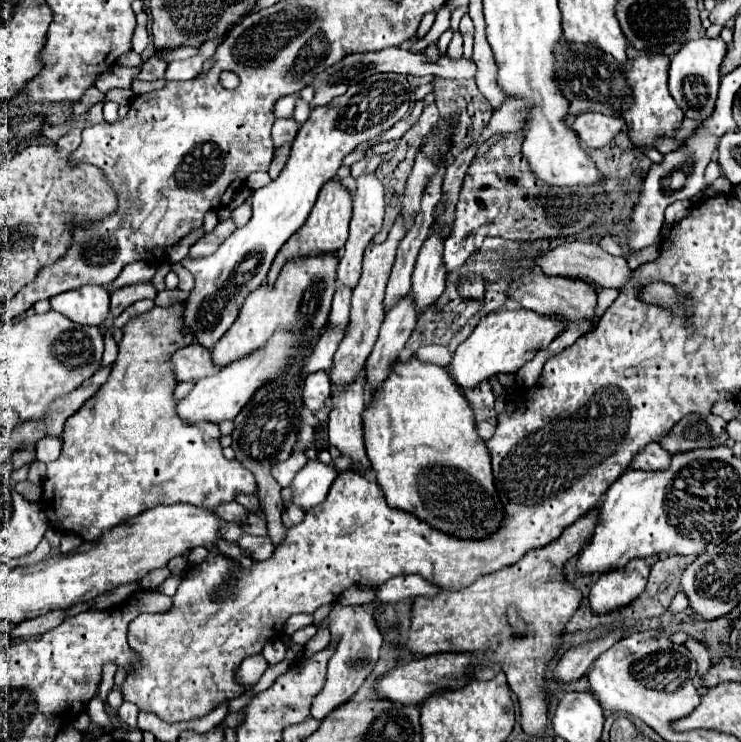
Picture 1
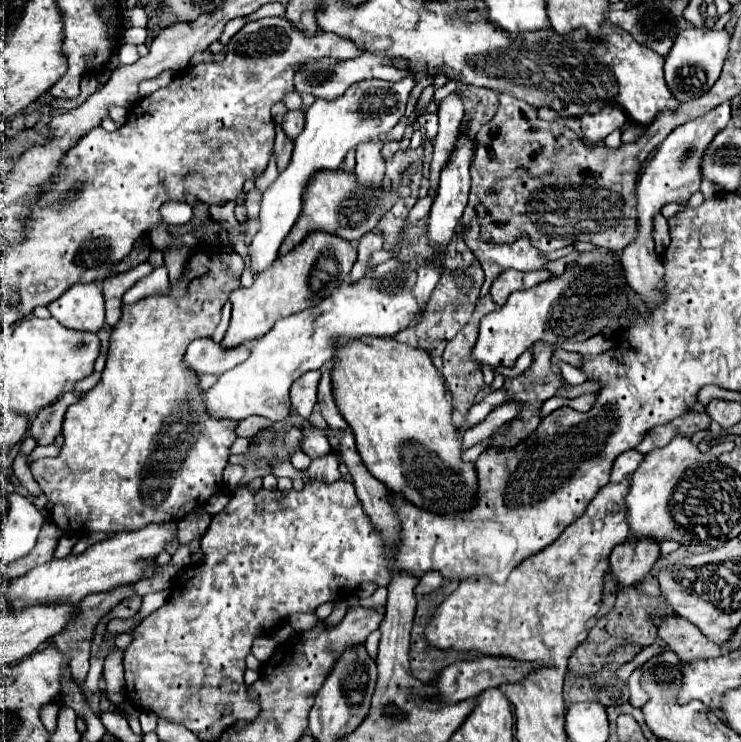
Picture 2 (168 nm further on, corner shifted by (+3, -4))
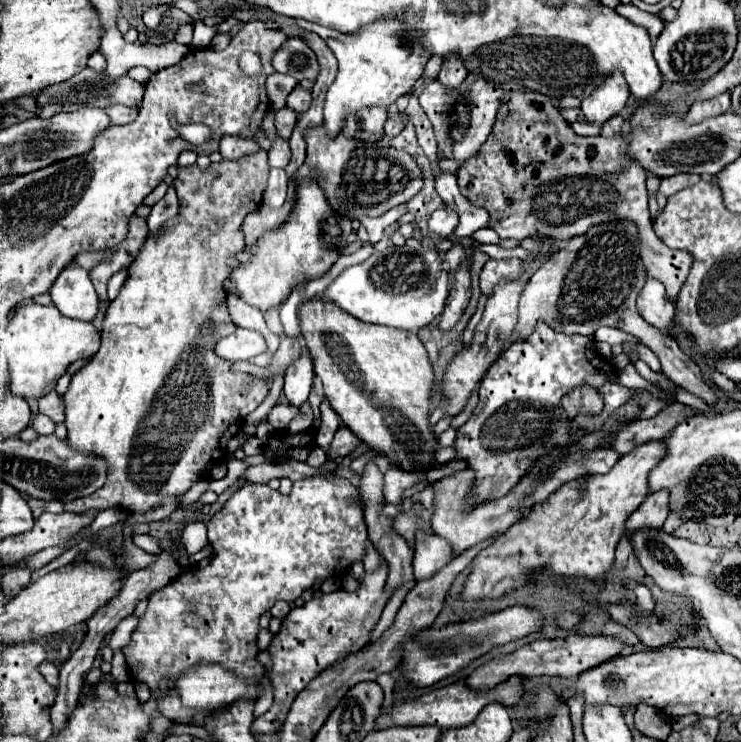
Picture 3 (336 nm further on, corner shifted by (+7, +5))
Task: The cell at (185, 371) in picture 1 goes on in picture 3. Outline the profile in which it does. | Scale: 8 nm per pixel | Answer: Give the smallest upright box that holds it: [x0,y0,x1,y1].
[213,328,267,362]

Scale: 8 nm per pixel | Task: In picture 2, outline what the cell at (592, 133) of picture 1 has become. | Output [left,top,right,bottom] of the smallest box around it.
[581,107,627,145]

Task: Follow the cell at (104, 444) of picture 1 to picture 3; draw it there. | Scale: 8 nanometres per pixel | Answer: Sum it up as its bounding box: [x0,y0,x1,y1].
[63,150,269,514]

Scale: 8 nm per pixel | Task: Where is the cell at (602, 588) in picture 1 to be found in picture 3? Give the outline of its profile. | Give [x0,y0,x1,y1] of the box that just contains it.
[625,494,667,538]

